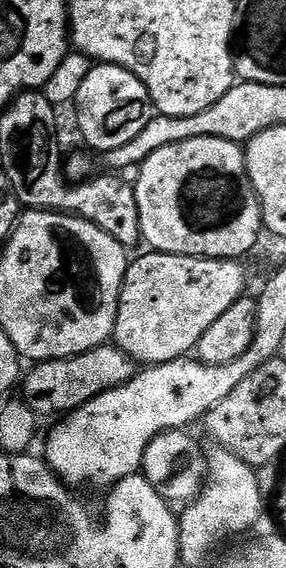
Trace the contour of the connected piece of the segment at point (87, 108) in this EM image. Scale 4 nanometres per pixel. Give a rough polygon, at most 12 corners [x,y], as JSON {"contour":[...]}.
{"contour":[[112,63],[88,70],[73,108],[100,153],[156,114],[149,89]]}

